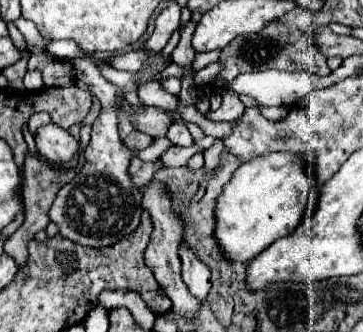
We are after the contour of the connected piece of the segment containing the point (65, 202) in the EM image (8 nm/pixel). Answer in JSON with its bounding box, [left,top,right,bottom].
[50,59,142,247]

